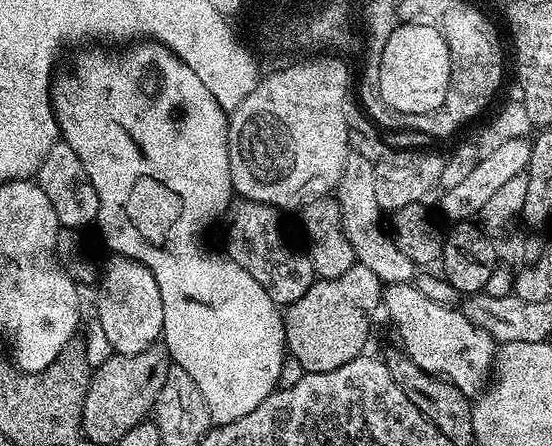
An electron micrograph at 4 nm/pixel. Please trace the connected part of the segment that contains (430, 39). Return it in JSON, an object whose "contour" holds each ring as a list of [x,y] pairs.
{"contour":[[[406,23],[400,25],[395,31],[391,31],[391,35],[381,52],[381,61],[375,66],[375,73],[377,73],[375,84],[379,100],[394,114],[407,117],[422,117],[424,113],[434,113],[446,101],[445,96],[449,86],[451,67],[449,66],[447,43],[440,31],[428,23],[413,24]]]}

